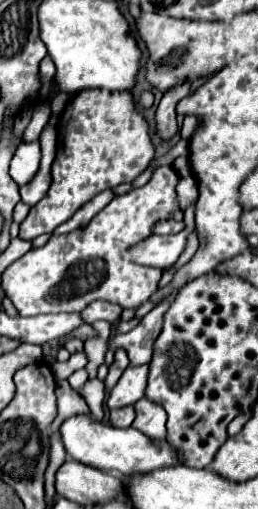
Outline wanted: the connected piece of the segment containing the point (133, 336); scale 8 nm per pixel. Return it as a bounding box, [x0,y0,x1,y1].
[109,293,175,367]

